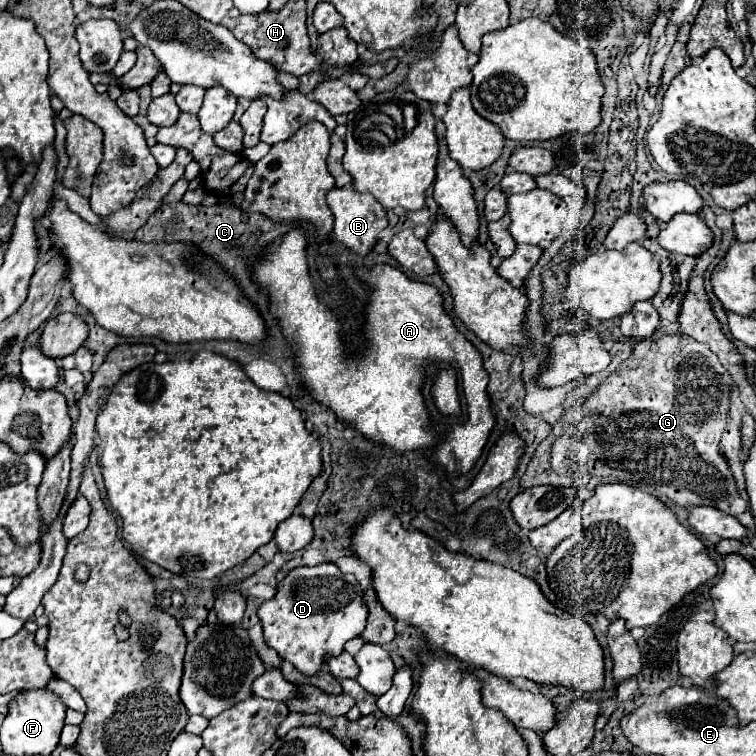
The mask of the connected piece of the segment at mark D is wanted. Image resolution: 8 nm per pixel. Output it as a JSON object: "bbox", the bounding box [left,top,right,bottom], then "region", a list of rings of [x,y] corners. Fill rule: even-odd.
{"bbox":[257,562,367,676],"region":[[[327,562],[313,568],[295,568],[279,582],[277,594],[257,610],[265,644],[291,662],[301,674],[313,676],[327,656],[339,656],[347,640],[359,636],[367,624],[367,606],[353,574],[343,574]]]}

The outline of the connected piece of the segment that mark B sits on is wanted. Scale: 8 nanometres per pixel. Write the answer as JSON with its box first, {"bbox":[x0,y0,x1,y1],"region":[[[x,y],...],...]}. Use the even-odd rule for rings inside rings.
{"bbox":[327,188,389,256],"region":[[[333,188],[327,194],[327,204],[335,216],[335,230],[333,230],[333,238],[341,244],[347,246],[349,252],[357,254],[357,256],[367,256],[373,246],[377,244],[377,240],[381,238],[381,230],[385,230],[389,226],[387,220],[387,212],[383,210],[383,206],[379,206],[379,202],[375,202],[375,198],[371,198],[371,194],[359,194],[357,190],[349,188]]]}

